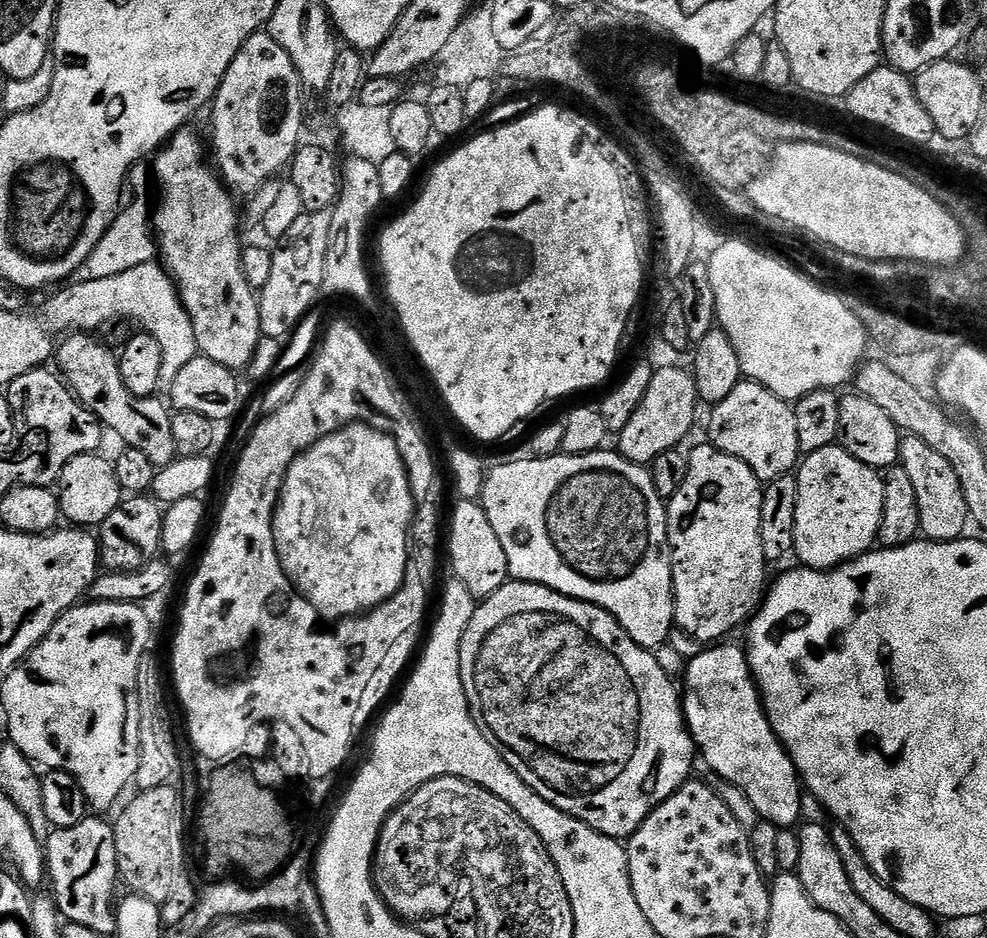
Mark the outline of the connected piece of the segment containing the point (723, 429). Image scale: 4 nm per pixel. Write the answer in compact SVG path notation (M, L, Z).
M741 379L740 384L734 386L734 390L730 390L729 396L722 398L722 402L718 402L711 409L711 416L706 421L706 427L708 427L707 443L746 462L746 466L754 470L754 474L761 482L777 480L789 475L802 459L798 446L798 422L795 407L789 401L778 398L778 394L766 390L766 386L756 383L755 380Z

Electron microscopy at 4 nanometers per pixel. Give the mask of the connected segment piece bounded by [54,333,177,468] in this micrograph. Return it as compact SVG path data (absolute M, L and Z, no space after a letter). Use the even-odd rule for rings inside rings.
M69 333L61 339L54 353L55 363L58 362L57 369L61 374L64 382L72 389L74 397L89 411L93 412L96 419L104 425L105 429L112 431L122 440L120 441L125 447L141 451L150 462L158 468L172 464L177 459L174 450L174 437L171 433L172 421L171 411L165 404L165 401L159 397L136 396L126 389L125 382L122 381L119 357L113 352L100 344L93 335L87 333Z

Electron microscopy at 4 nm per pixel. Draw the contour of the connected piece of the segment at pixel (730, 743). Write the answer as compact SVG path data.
M720 642L715 646L708 646L702 652L697 654L694 662L689 663L682 673L682 703L684 706L684 723L688 726L688 733L692 736L692 741L696 744L696 750L701 761L708 763L708 768L712 772L717 772L719 778L725 784L733 784L738 786L738 790L742 790L742 794L746 794L746 798L750 798L750 806L754 806L757 817L760 820L769 820L771 824L776 825L781 830L792 830L797 827L796 823L800 820L800 792L802 793L802 781L800 775L796 773L794 762L786 754L786 750L782 746L780 739L774 734L774 730L770 726L768 716L764 713L764 701L760 694L760 689L756 687L756 680L752 677L752 667L748 664L748 654L743 647L740 648L736 644L728 644L732 642Z

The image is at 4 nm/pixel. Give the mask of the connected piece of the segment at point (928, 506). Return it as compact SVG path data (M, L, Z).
M905 435L900 441L899 463L910 474L914 494L918 498L920 531L929 540L959 540L970 528L966 498L962 494L962 482L954 474L954 466L938 454L938 450L926 446L917 436Z

